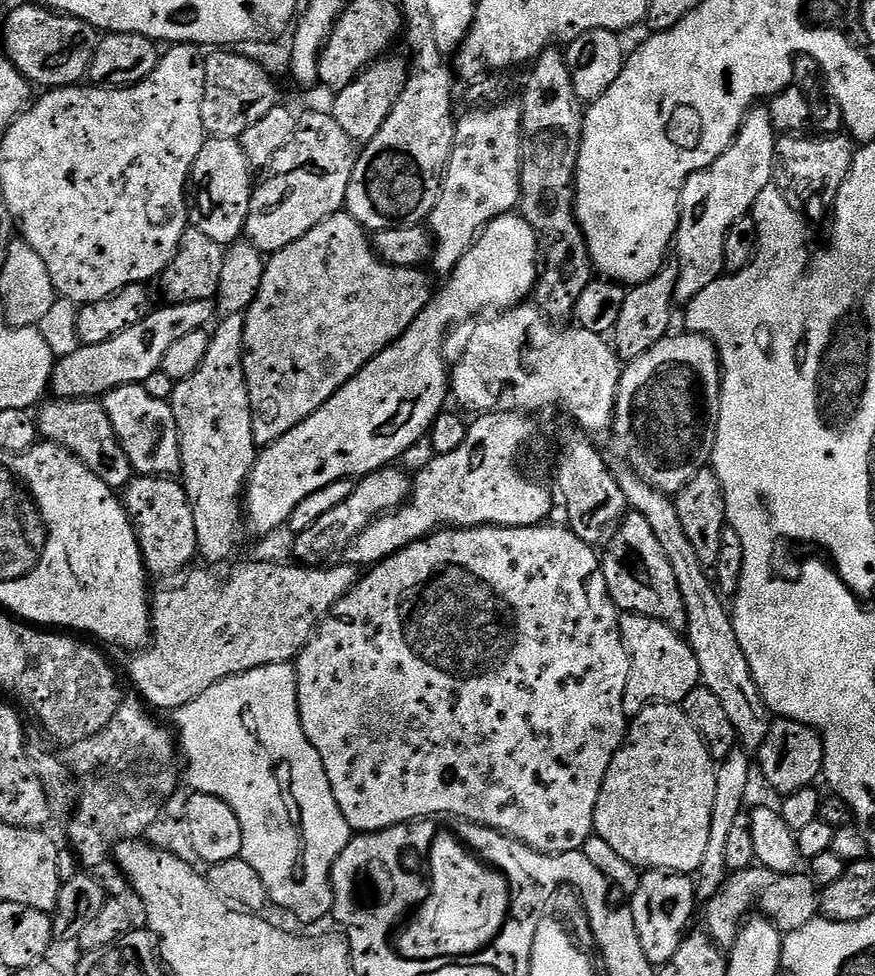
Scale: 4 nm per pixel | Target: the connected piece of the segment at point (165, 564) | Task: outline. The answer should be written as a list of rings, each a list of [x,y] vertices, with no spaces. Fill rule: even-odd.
[[[137,475],[127,488],[122,499],[128,516],[136,525],[136,537],[151,575],[176,576],[187,573],[197,559],[198,530],[194,524],[194,510],[179,479],[167,476]]]

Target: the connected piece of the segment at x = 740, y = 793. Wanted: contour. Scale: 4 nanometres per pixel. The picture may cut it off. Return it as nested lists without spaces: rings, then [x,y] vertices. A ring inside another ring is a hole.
[[[743,750],[731,752],[716,769],[716,781],[714,782],[714,814],[710,814],[710,842],[706,845],[706,854],[702,858],[702,866],[695,877],[696,899],[707,902],[718,894],[722,882],[729,876],[726,866],[726,841],[730,830],[738,819],[738,814],[745,811],[744,799],[748,796],[748,787],[752,784],[752,772],[754,776],[754,764],[750,761],[749,753]]]

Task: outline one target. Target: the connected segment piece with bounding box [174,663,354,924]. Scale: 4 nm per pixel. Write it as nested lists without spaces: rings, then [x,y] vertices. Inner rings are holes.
[[[291,663],[271,664],[226,678],[210,686],[210,690],[194,698],[194,702],[175,709],[174,716],[178,744],[183,759],[188,759],[187,787],[192,792],[222,798],[222,802],[238,814],[238,826],[242,826],[240,856],[250,862],[262,882],[266,882],[269,901],[298,914],[304,923],[313,924],[316,919],[329,915],[332,867],[354,833],[346,818],[342,818],[338,802],[334,802],[334,790],[330,778],[326,778],[326,766],[322,766],[318,750],[310,746],[310,738],[306,738],[306,730],[302,730],[295,667]]]

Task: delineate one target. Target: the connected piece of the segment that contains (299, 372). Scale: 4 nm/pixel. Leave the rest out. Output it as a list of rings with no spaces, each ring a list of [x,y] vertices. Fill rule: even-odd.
[[[346,210],[335,212],[330,218],[326,218],[314,230],[310,230],[298,242],[286,246],[282,250],[271,253],[267,257],[264,273],[262,274],[262,286],[258,290],[258,298],[249,306],[248,311],[243,313],[244,318],[244,377],[248,383],[248,397],[252,408],[252,425],[254,426],[254,438],[257,447],[265,448],[274,441],[293,429],[298,423],[310,418],[314,410],[318,410],[337,392],[366,362],[370,362],[383,348],[388,348],[406,331],[418,318],[418,314],[426,307],[428,301],[434,295],[434,288],[428,285],[427,271],[420,268],[403,268],[393,266],[381,260],[376,254],[373,237],[367,228],[360,223]]]

